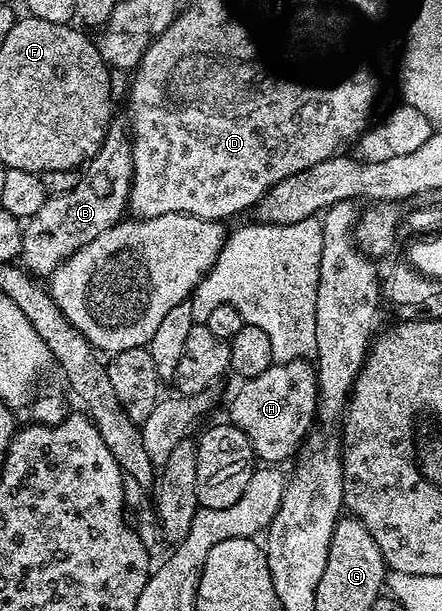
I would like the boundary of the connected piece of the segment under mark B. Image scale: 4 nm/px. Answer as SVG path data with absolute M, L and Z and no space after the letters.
M111 122L100 149L85 168L86 175L84 171L76 186L68 193L49 196L34 216L25 220L20 263L30 275L53 275L65 259L73 257L86 243L123 222L130 201L130 186L134 180L131 142L127 124Z

